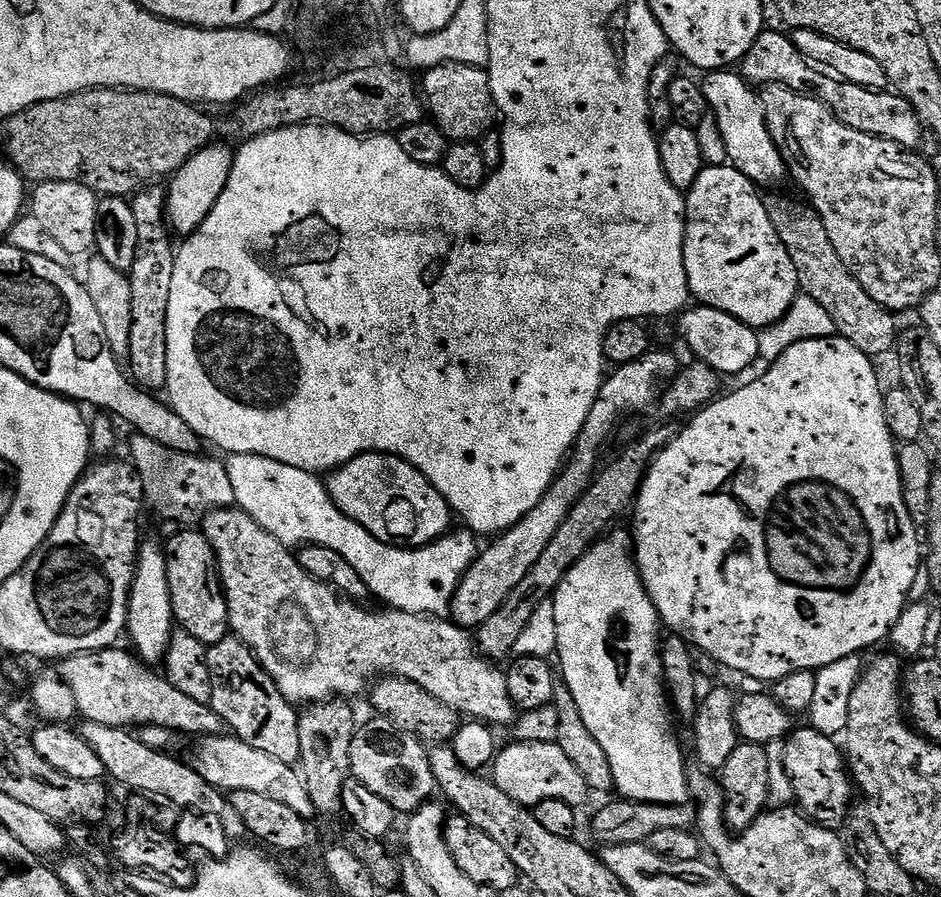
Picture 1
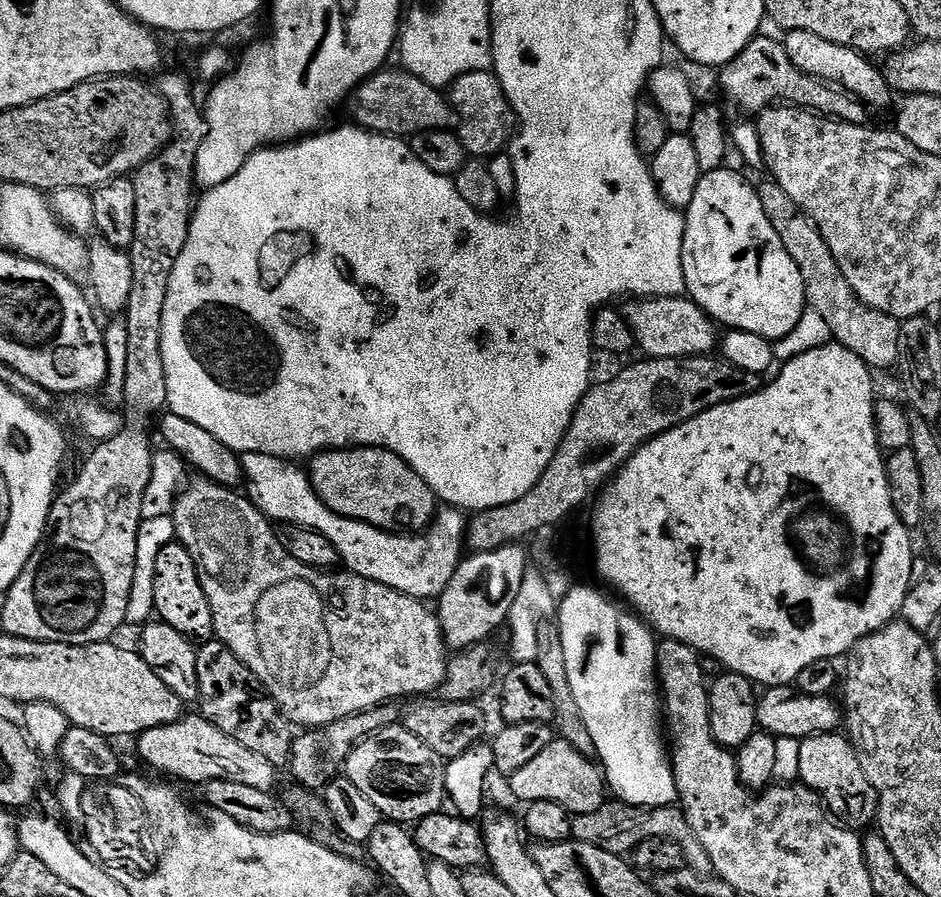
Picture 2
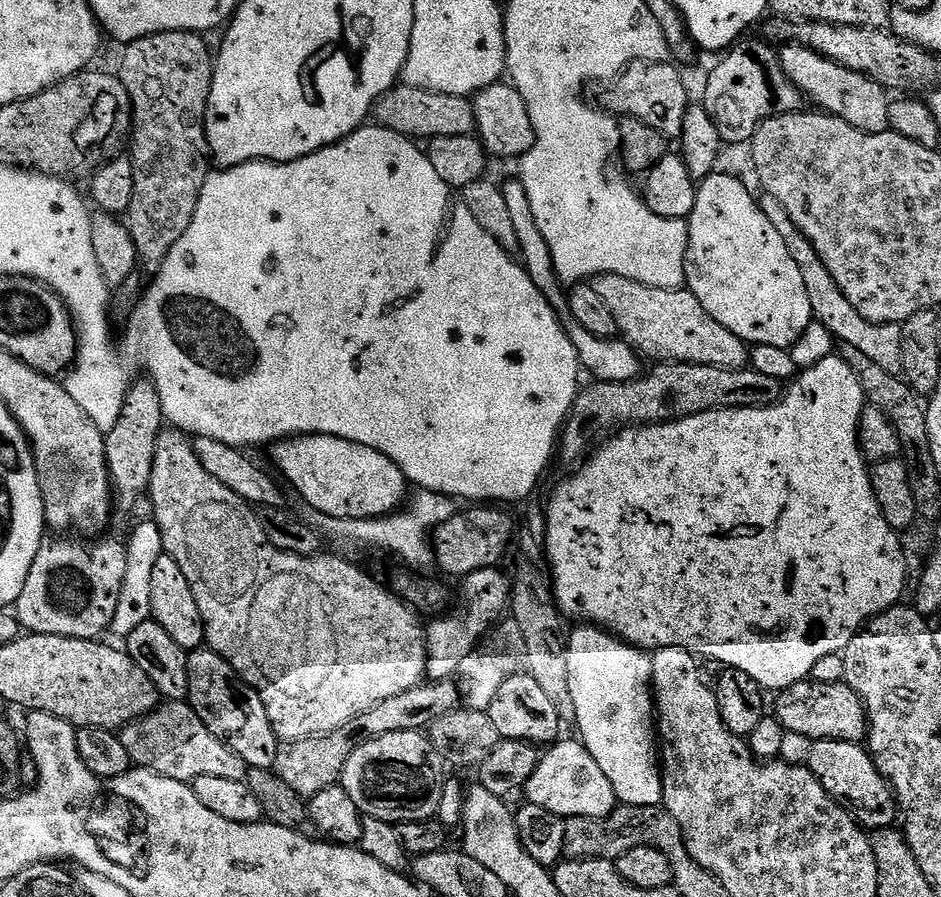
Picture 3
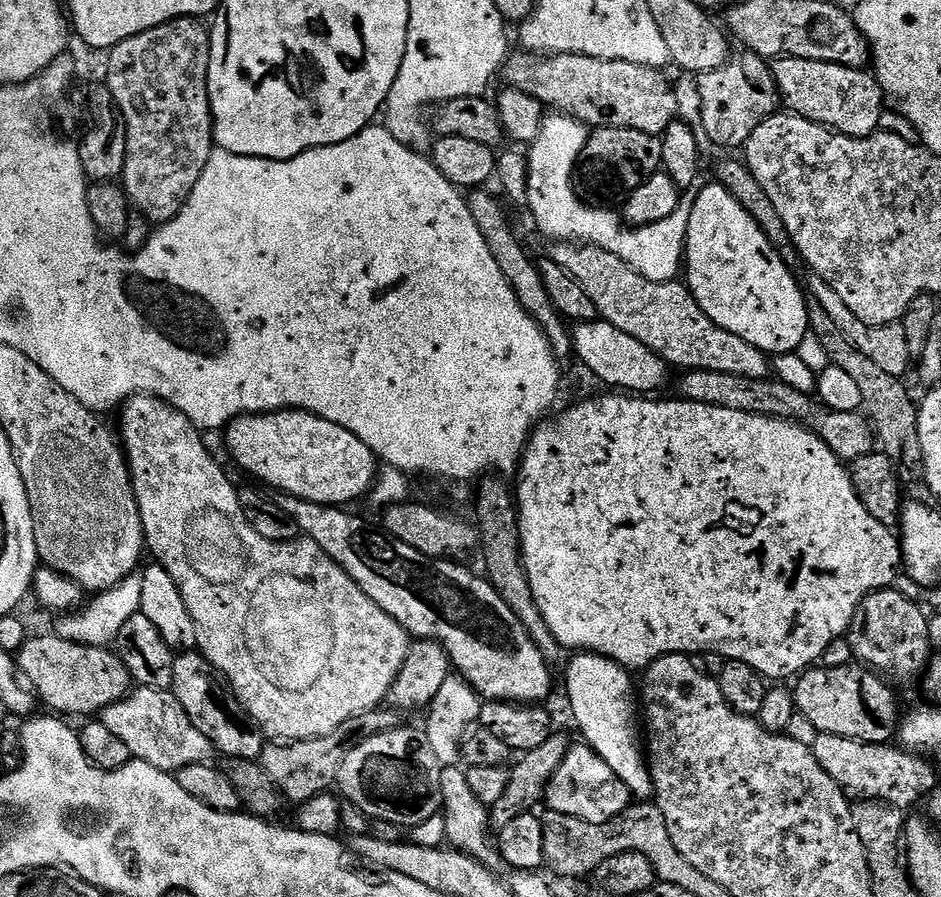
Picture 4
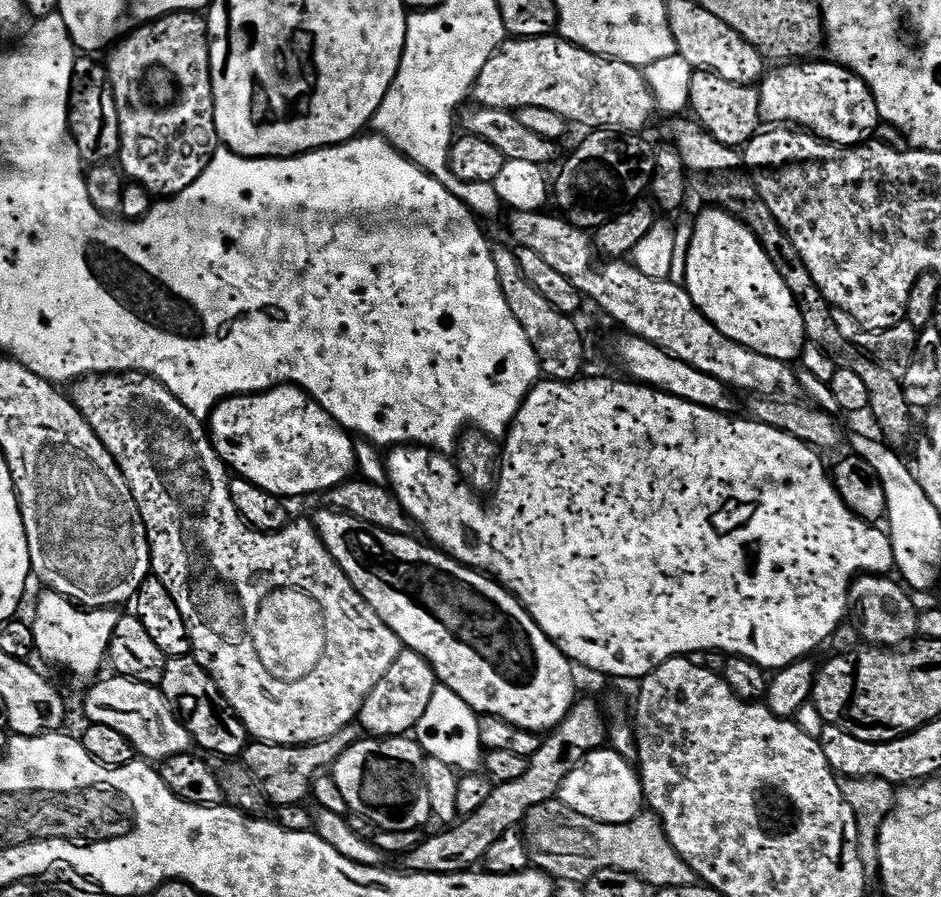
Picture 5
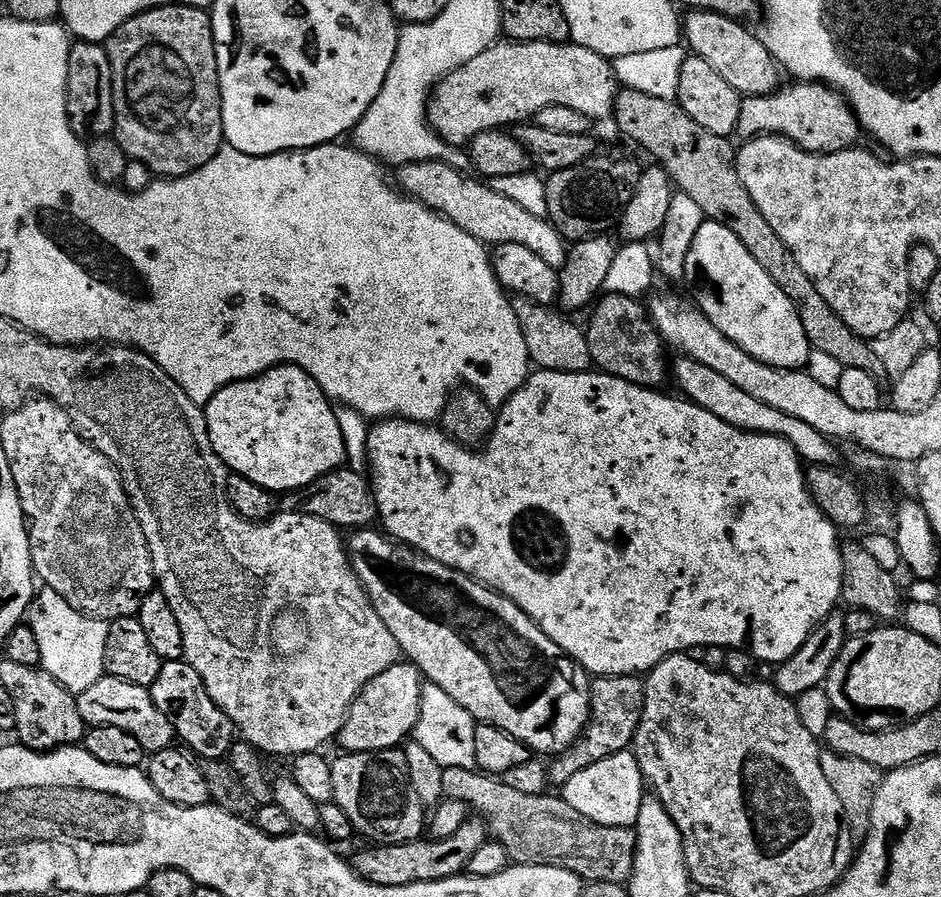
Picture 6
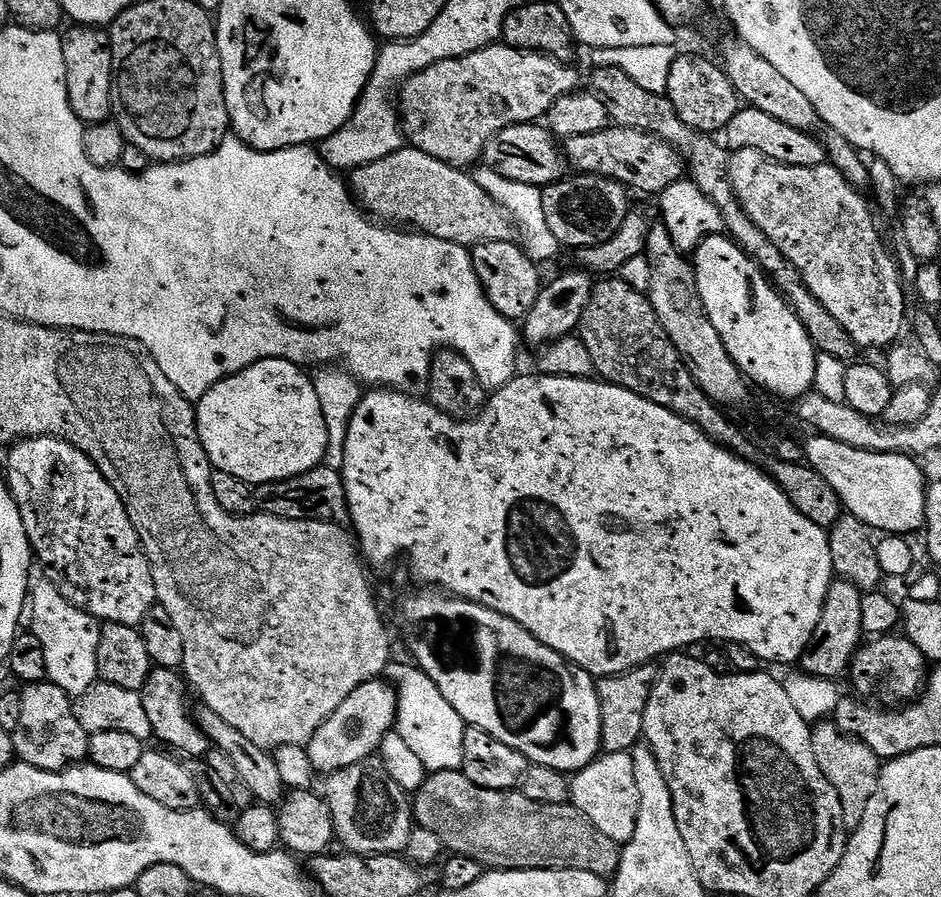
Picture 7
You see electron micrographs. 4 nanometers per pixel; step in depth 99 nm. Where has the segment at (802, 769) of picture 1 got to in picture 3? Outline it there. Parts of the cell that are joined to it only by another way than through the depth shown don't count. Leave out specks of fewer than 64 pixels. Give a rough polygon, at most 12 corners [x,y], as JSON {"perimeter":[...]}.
{"perimeter":[[815,741],[806,766],[861,828],[897,823],[863,743]]}

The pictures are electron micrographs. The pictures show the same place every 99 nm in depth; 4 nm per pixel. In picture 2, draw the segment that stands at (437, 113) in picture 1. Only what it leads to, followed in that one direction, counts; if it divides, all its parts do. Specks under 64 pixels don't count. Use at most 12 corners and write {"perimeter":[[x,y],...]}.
{"perimeter":[[495,74],[447,89],[469,157],[505,151],[513,114]]}

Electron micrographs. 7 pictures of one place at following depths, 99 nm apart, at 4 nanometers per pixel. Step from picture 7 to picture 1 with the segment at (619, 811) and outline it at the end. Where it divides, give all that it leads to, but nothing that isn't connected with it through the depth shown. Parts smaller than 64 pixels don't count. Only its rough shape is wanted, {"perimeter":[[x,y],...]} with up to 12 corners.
{"perimeter":[[554,742],[509,743],[491,779],[514,802],[580,806],[590,789]]}

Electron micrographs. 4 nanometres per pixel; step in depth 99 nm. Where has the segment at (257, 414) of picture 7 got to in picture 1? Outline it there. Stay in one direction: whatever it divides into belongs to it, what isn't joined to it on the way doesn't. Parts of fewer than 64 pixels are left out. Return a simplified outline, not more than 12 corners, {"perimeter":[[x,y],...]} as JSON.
{"perimeter":[[355,456],[327,477],[383,544],[424,548],[454,513],[414,465]]}

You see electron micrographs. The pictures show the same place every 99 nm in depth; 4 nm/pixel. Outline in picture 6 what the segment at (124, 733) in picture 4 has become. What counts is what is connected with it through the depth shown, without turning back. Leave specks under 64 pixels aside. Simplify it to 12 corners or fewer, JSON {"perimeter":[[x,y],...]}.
{"perimeter":[[103,675],[76,696],[88,728],[118,726],[145,753],[173,747],[151,691]]}

